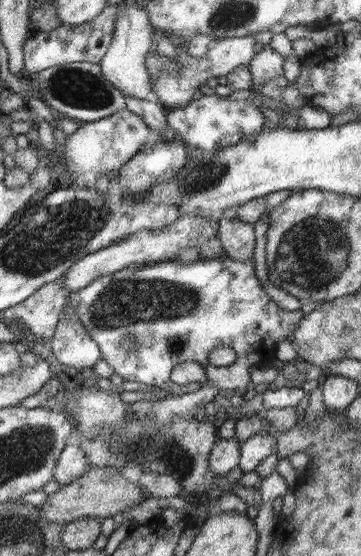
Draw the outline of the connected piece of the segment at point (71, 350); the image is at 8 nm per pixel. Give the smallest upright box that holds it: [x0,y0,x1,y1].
[50,309,102,370]

